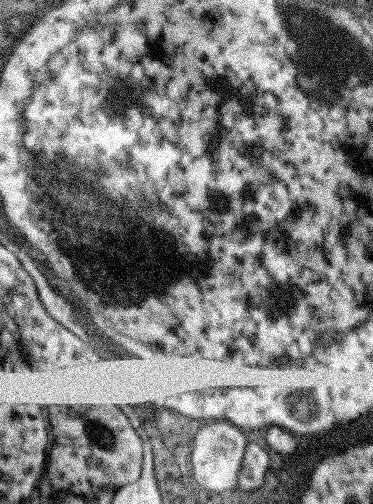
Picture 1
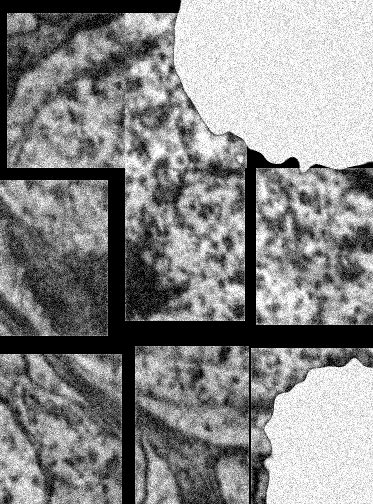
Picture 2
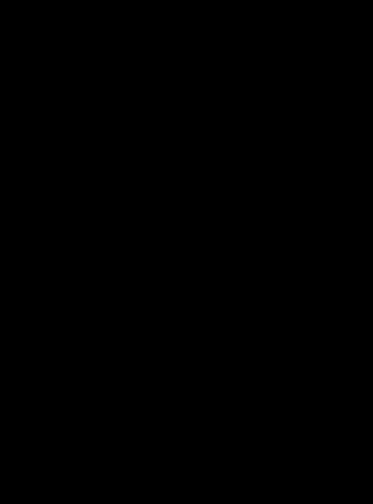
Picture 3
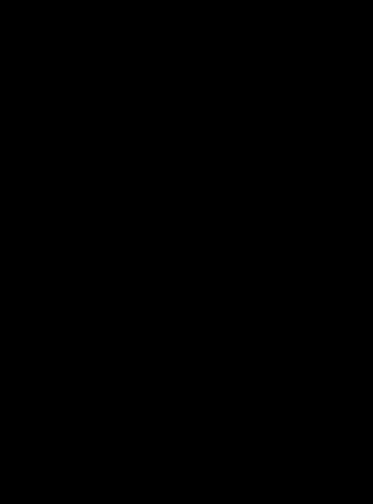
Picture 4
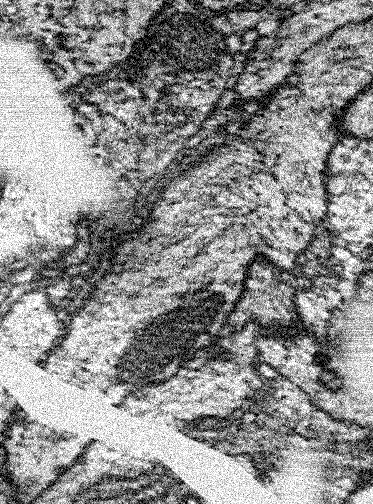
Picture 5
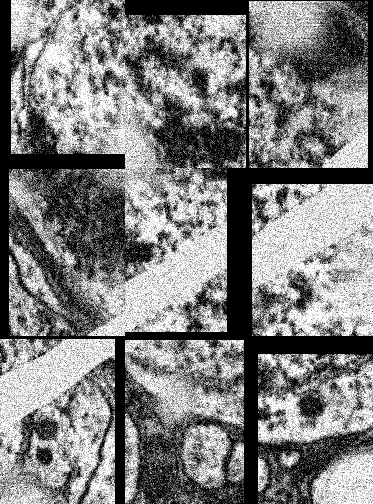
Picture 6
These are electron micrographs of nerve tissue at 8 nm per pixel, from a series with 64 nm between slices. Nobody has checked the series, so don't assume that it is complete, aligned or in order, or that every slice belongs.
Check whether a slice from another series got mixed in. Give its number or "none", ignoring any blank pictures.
5

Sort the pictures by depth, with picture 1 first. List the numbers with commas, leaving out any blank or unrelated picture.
1, 2, 6

